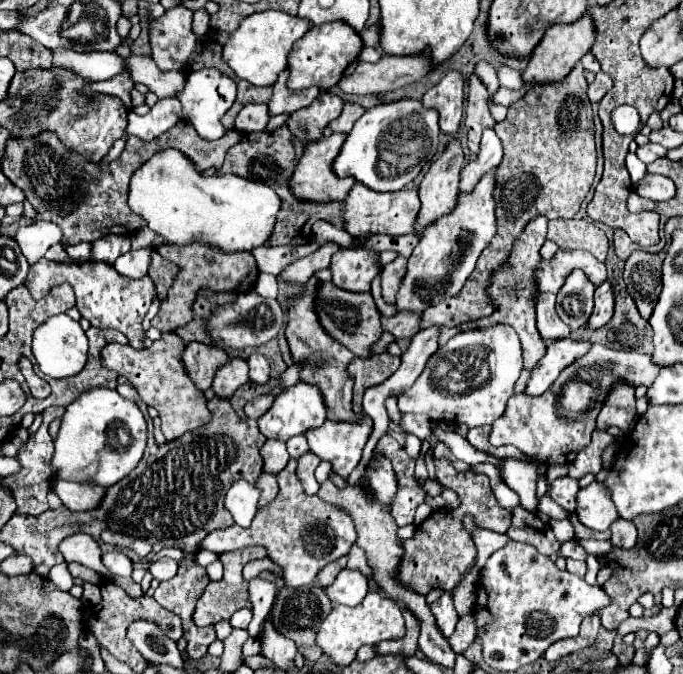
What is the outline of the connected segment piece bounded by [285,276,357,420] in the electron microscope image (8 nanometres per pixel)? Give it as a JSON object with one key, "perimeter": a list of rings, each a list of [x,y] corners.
{"perimeter":[[[313,276],[305,284],[301,296],[289,298],[287,304],[287,324],[285,324],[285,338],[289,342],[289,350],[293,356],[293,364],[301,366],[299,380],[305,384],[313,384],[321,388],[323,402],[327,406],[327,420],[357,420],[357,414],[351,410],[351,396],[353,396],[353,378],[347,372],[349,362],[355,358],[343,344],[333,340],[323,328],[315,312],[315,298],[317,298],[319,280]]]}

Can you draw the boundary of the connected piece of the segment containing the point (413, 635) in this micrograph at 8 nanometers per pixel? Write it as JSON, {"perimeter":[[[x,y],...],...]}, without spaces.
{"perimeter":[[[403,608],[403,618],[405,618],[405,636],[401,640],[377,644],[377,654],[401,654],[401,656],[413,656],[417,650],[417,638],[419,638],[419,622],[417,618]]]}

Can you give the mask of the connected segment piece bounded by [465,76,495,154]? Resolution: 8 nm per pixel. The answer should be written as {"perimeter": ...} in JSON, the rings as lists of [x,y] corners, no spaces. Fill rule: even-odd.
{"perimeter":[[[471,76],[469,80],[469,98],[467,98],[467,148],[477,154],[479,152],[479,140],[481,132],[485,128],[493,128],[495,120],[487,108],[487,88],[477,76]]]}

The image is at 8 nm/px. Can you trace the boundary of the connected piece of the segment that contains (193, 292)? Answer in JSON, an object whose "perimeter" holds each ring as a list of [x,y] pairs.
{"perimeter":[[[171,244],[171,246],[163,246],[159,254],[181,266],[181,272],[175,278],[173,286],[169,288],[167,298],[161,302],[159,314],[151,320],[151,326],[155,326],[161,332],[171,332],[173,328],[185,326],[187,322],[193,320],[191,306],[201,288],[209,288],[215,292],[241,292],[241,290],[245,292],[245,290],[253,290],[255,280],[257,280],[257,266],[255,266],[255,258],[251,256],[251,252],[231,254],[213,246],[207,248],[205,244],[191,244],[191,246]]]}

